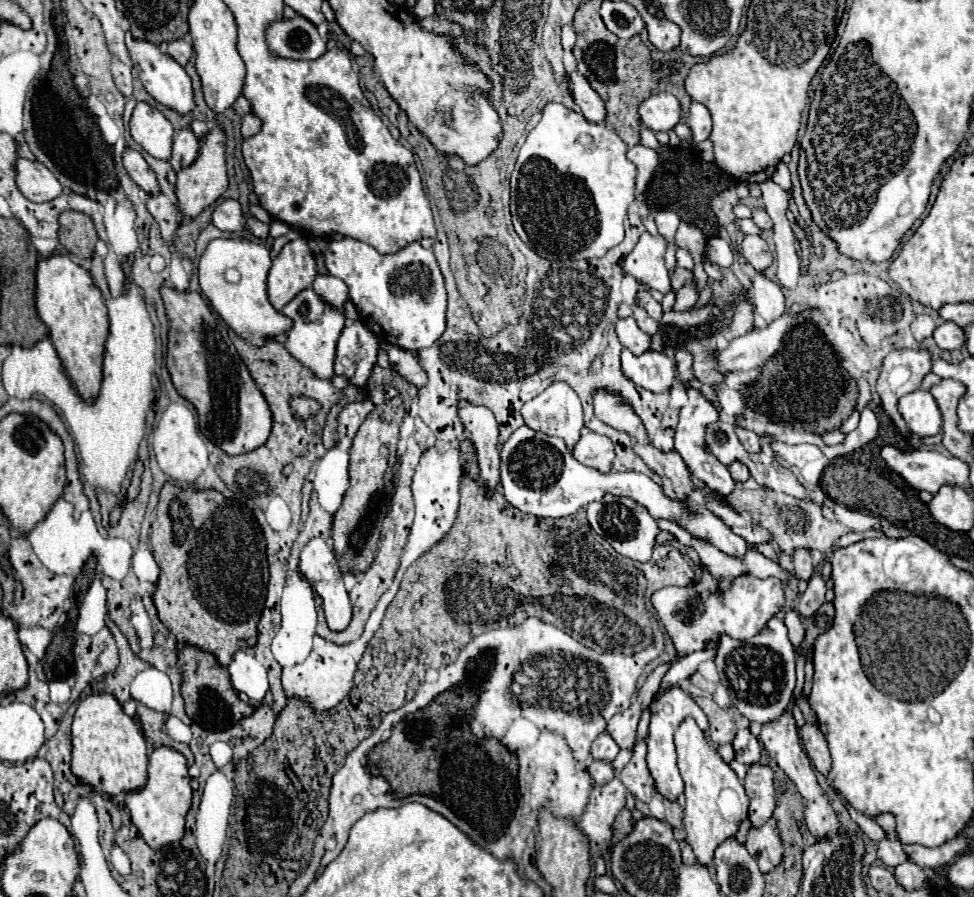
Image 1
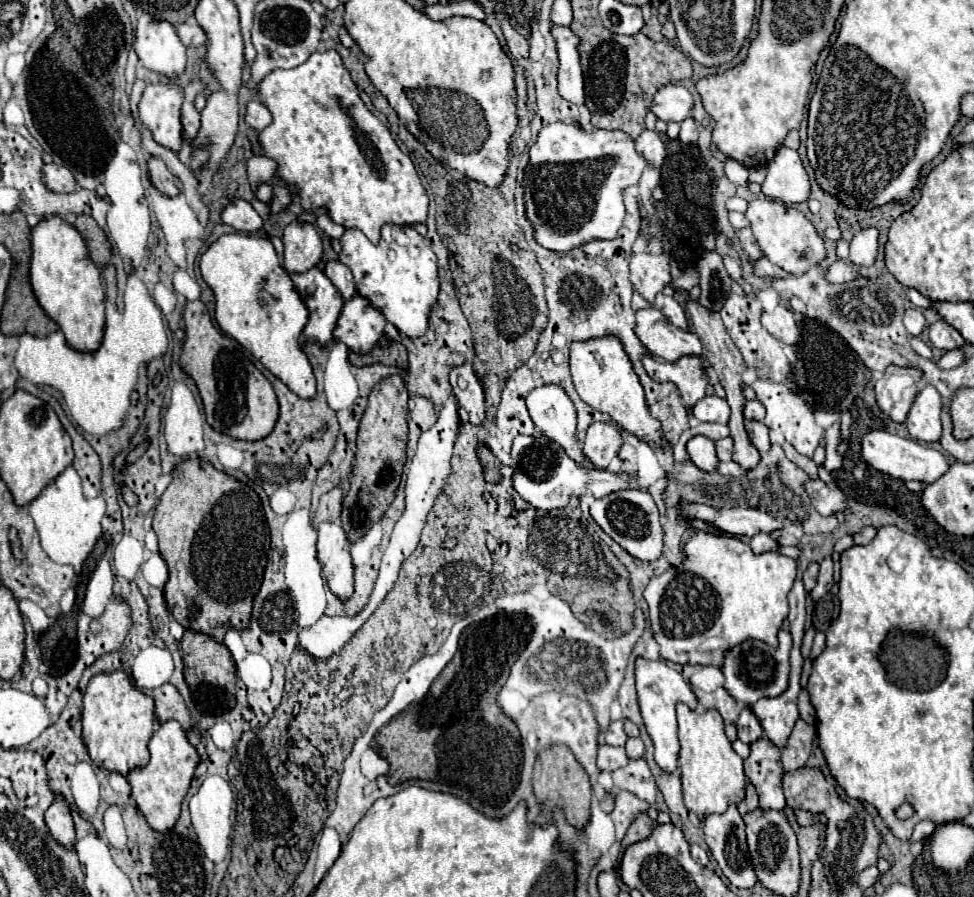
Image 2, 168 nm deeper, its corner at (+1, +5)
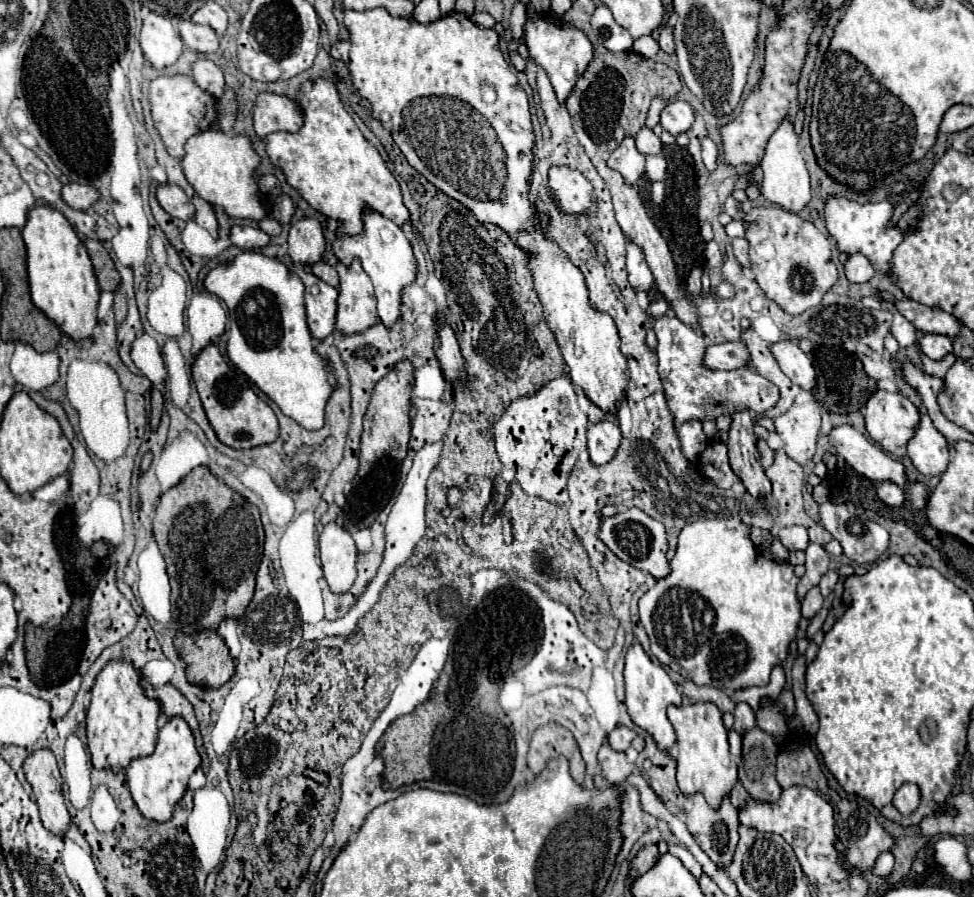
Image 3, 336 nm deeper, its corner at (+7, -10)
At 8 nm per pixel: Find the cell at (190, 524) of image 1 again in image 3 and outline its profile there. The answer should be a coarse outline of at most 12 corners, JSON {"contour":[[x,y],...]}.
{"contour":[[195,467],[153,533],[181,633],[241,617],[259,509]]}

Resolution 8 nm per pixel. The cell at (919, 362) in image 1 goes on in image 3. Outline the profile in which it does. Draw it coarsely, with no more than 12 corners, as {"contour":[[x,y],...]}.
{"contour":[[877,391],[865,405],[865,427],[893,457],[907,455],[919,425],[901,393]]}

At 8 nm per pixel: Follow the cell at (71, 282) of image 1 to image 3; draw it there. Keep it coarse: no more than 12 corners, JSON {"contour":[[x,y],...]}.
{"contour":[[61,211],[21,235],[33,303],[71,339],[97,325],[89,253]]}

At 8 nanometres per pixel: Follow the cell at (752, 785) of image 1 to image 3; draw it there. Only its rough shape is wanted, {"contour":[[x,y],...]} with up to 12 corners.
{"contour":[[753,727],[743,735],[739,779],[755,799],[777,799],[779,749]]}

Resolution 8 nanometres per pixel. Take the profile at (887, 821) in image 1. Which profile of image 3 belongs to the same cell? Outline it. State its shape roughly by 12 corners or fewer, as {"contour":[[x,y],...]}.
{"contour":[[905,783],[895,793],[893,805],[911,815],[921,803],[915,783]]}

